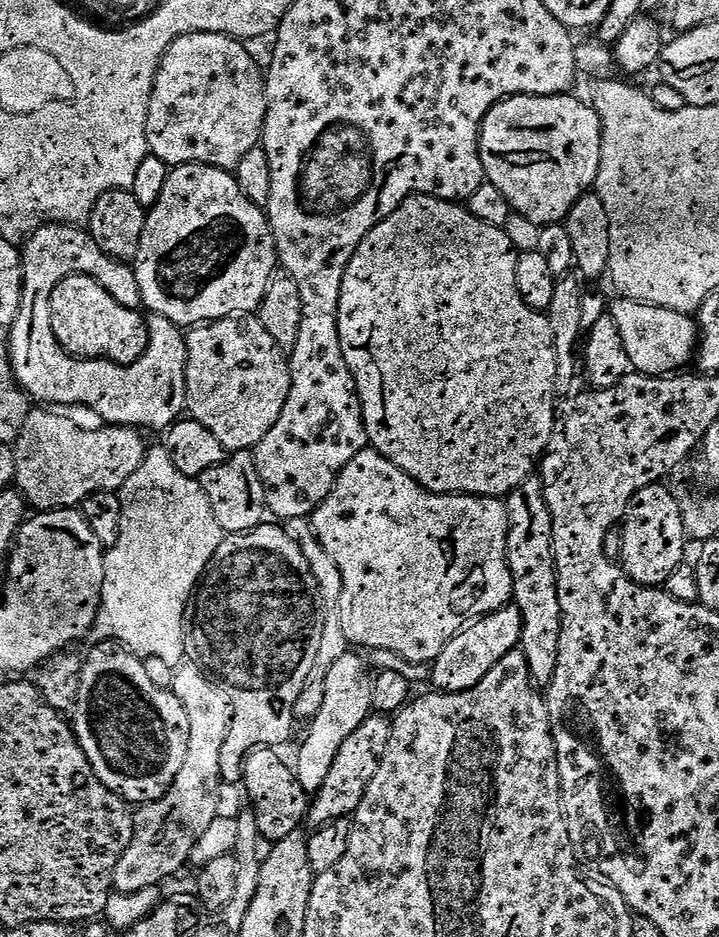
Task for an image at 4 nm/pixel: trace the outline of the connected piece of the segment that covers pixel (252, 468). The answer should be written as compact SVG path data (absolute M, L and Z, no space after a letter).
M251 451L234 452L214 470L199 476L200 485L214 510L214 518L225 534L249 532L265 523L269 515L268 491L258 474L256 457Z

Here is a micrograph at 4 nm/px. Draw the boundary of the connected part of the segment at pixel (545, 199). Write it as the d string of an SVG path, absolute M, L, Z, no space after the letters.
M561 94L559 96L510 96L494 105L488 112L488 117L484 119L480 126L480 157L487 183L498 186L502 194L512 204L513 209L519 215L530 218L530 222L545 225L559 225L567 220L572 207L578 203L580 197L589 191L595 185L596 175L600 169L600 155L602 154L602 130L600 129L600 119L595 108L591 103L575 100L575 95Z

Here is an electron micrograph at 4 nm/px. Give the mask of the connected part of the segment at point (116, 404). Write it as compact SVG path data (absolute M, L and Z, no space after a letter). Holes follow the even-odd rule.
M153 315L150 320L151 347L136 364L116 372L119 365L100 368L96 359L96 368L88 368L88 359L83 359L84 368L64 368L60 372L60 384L68 384L76 396L80 396L80 406L92 407L108 426L126 428L161 428L167 430L185 415L188 403L186 370L188 369L188 342L185 333L177 325L170 323L164 316ZM92 376L96 376L96 388L92 388ZM108 388L108 392L104 392ZM116 388L116 392L112 392Z

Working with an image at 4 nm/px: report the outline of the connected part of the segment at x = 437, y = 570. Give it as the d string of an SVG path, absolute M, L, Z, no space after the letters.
M369 446L340 472L331 494L310 521L321 546L341 572L338 621L349 645L357 649L397 652L412 664L428 666L465 626L498 607L496 572L503 573L508 566L508 505L503 499L428 492Z

